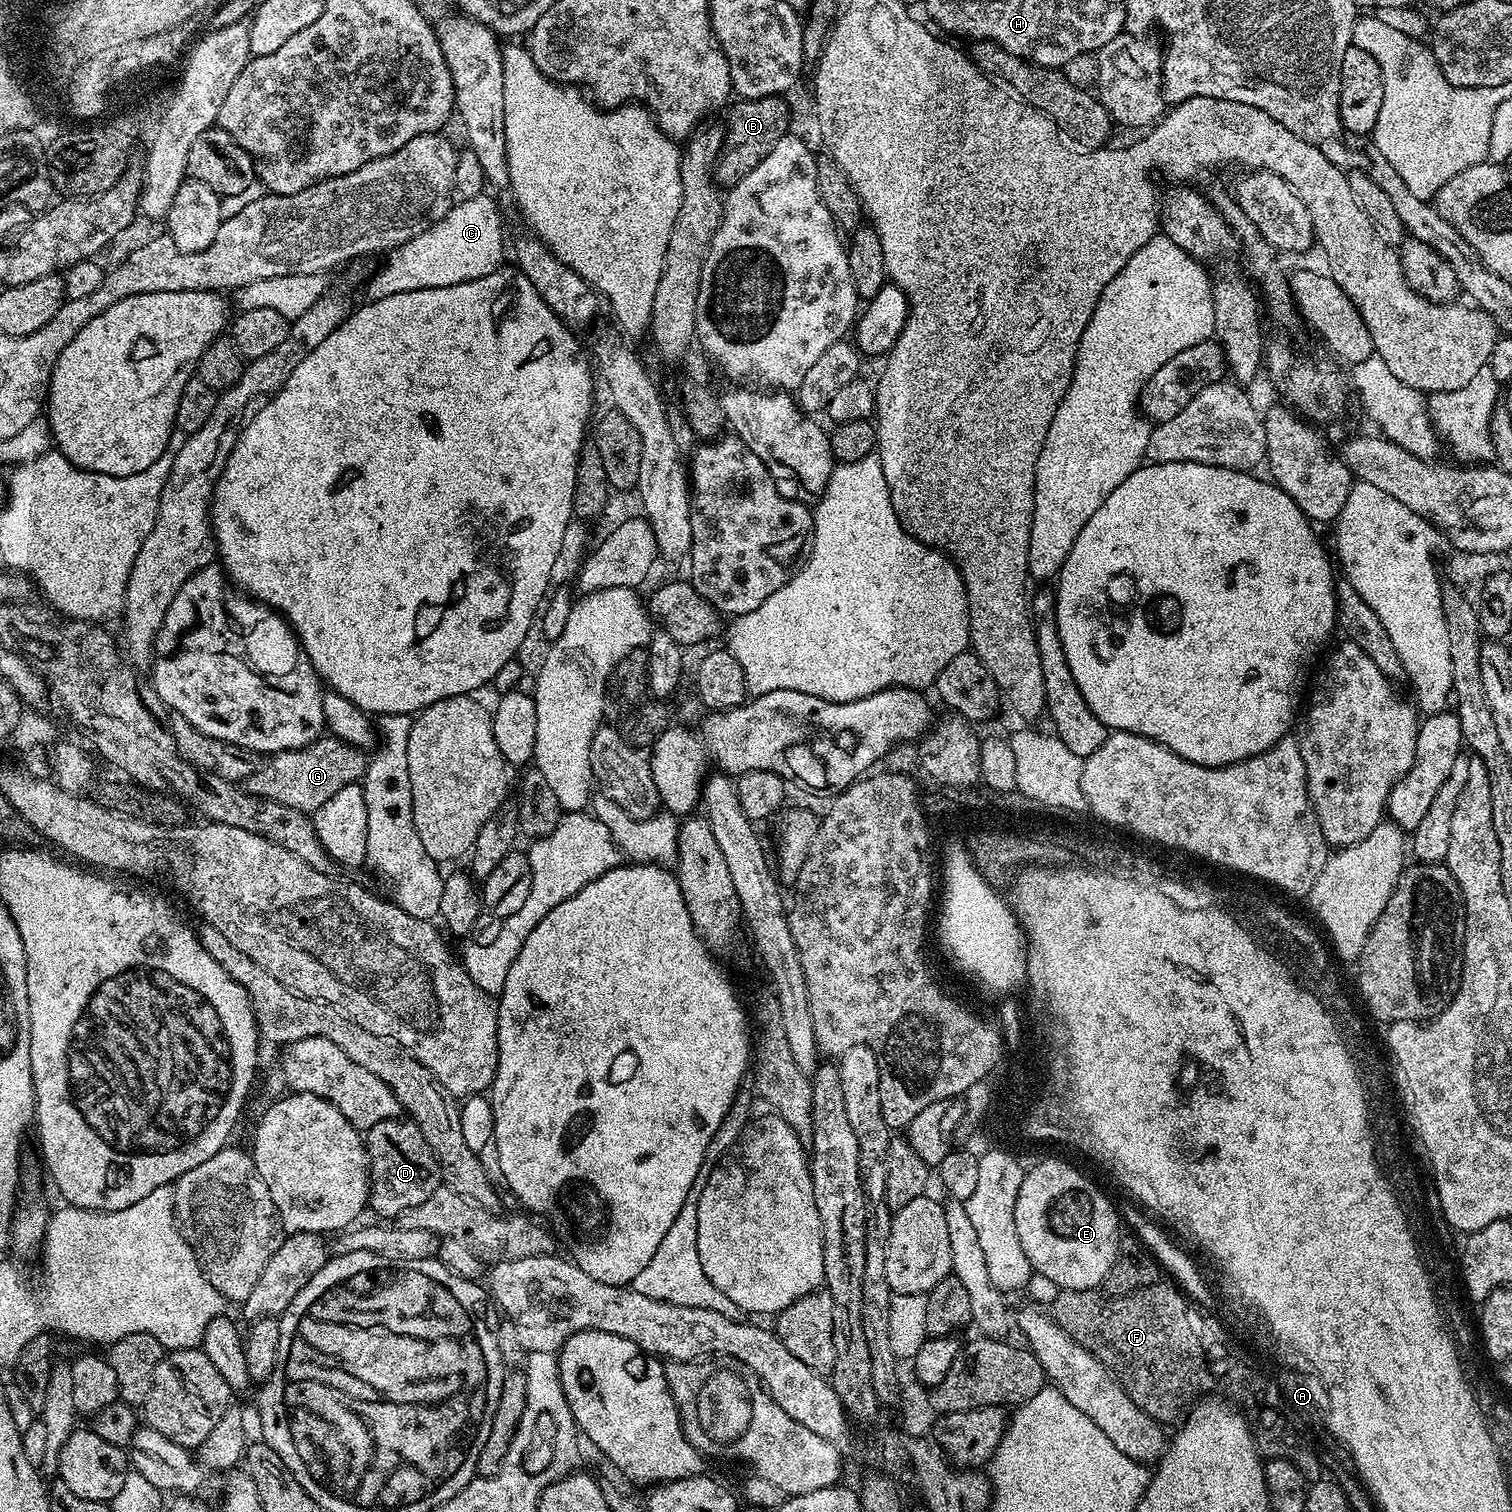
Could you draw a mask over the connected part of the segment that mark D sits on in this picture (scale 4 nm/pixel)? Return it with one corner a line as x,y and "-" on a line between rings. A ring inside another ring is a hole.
410,1118
383,1120
366,1132
366,1147
368,1149
368,1208
380,1216
399,1216
426,1202
434,1194
434,1190
442,1187
440,1167
426,1142
422,1138
422,1130

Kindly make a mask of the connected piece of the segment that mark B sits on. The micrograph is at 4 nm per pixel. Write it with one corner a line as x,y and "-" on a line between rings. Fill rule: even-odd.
767,96
766,98
754,98
746,100
737,99
727,109
728,124
724,128
724,141
714,165
714,179
721,189
727,190
750,174
758,162
789,131
788,103
784,96

